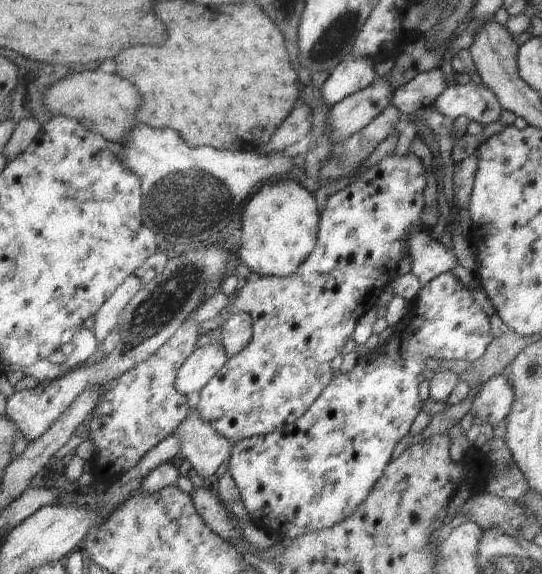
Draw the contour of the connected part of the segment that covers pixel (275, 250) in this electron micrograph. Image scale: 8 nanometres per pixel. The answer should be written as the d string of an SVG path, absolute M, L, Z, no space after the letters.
M296 176L266 182L241 213L242 237L236 249L258 276L290 276L316 251L322 214L313 193Z

